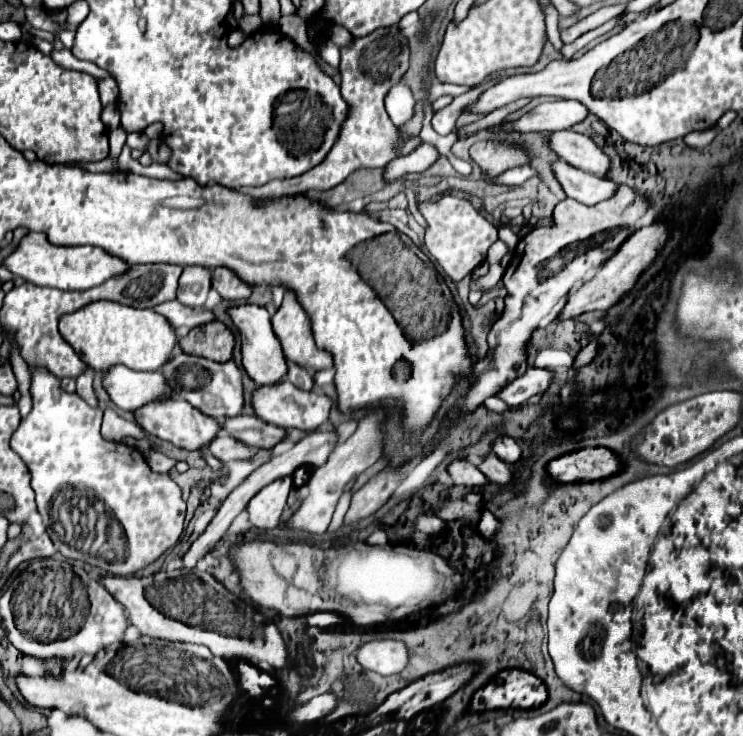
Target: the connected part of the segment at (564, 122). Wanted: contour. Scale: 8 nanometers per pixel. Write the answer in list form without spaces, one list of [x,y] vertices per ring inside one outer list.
[[[555,100],[535,106],[507,128],[519,132],[557,132],[583,122],[587,116],[589,110],[579,100]]]

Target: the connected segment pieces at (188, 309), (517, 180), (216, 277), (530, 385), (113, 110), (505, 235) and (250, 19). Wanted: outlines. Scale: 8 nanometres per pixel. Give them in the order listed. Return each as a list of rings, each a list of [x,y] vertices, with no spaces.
[[[171,300],[167,304],[159,304],[159,308],[155,308],[155,312],[159,312],[161,316],[165,316],[171,326],[175,328],[177,336],[187,334],[191,328],[213,322],[215,314],[207,308],[193,308],[193,306],[183,306],[177,300]]]
[[[529,164],[525,166],[517,166],[517,168],[511,168],[507,170],[505,174],[501,174],[499,178],[495,178],[495,184],[503,184],[503,186],[519,186],[523,182],[527,182],[529,178],[537,176],[537,170]]]
[[[229,268],[213,270],[213,288],[225,300],[247,300],[251,296],[251,286],[241,282]]]
[[[527,368],[527,372],[523,376],[519,376],[517,380],[513,380],[511,384],[507,384],[507,388],[503,388],[503,392],[499,392],[499,396],[509,404],[509,406],[519,406],[525,404],[531,396],[535,394],[545,394],[551,386],[555,378],[555,372],[545,370],[545,368]]]
[[[111,104],[107,108],[103,108],[103,114],[101,114],[101,120],[107,128],[119,128],[119,112],[117,112],[117,106]]]
[[[499,224],[497,228],[499,239],[507,244],[510,249],[510,254],[513,254],[519,242],[519,237],[508,225]]]
[[[245,14],[245,16],[238,22],[238,26],[243,33],[250,35],[262,26],[262,22],[260,17],[255,17],[254,15],[249,16]]]

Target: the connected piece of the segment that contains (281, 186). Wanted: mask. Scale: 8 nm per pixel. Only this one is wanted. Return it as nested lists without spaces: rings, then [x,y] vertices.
[[[385,26],[377,28],[375,32],[353,38],[349,46],[339,48],[341,50],[341,96],[349,104],[349,114],[345,122],[341,124],[339,138],[327,158],[311,168],[309,172],[285,178],[285,180],[271,180],[265,186],[259,188],[241,188],[241,192],[247,192],[255,198],[279,198],[285,194],[305,194],[307,190],[329,190],[343,182],[353,170],[357,168],[383,168],[391,160],[405,156],[407,152],[413,152],[423,140],[419,136],[407,136],[403,138],[401,130],[389,120],[385,112],[385,96],[387,92],[397,84],[397,80],[407,72],[409,58],[407,58],[407,38],[401,36],[401,30],[397,26]]]

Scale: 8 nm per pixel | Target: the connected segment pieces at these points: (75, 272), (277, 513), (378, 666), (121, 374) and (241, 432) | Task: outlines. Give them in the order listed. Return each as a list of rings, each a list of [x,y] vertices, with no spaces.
[[[31,232],[27,234],[17,250],[5,260],[5,266],[15,274],[21,276],[27,282],[33,282],[37,286],[49,286],[63,292],[83,292],[89,288],[95,288],[115,276],[125,274],[131,266],[103,248],[91,248],[89,246],[55,246],[49,242],[47,234],[43,232]]]
[[[291,478],[275,480],[265,486],[259,494],[255,494],[247,506],[249,522],[257,530],[273,530],[281,522],[283,508],[287,504],[287,494],[293,488]]]
[[[373,640],[359,648],[357,660],[377,674],[399,674],[409,666],[409,648],[399,640]]]
[[[115,366],[111,372],[105,372],[103,386],[111,402],[127,412],[135,412],[145,404],[175,396],[161,372],[135,372],[123,366]]]
[[[239,414],[231,420],[225,420],[223,430],[249,446],[267,448],[267,450],[279,444],[287,436],[285,428],[273,426],[257,416],[247,416],[247,414]]]

